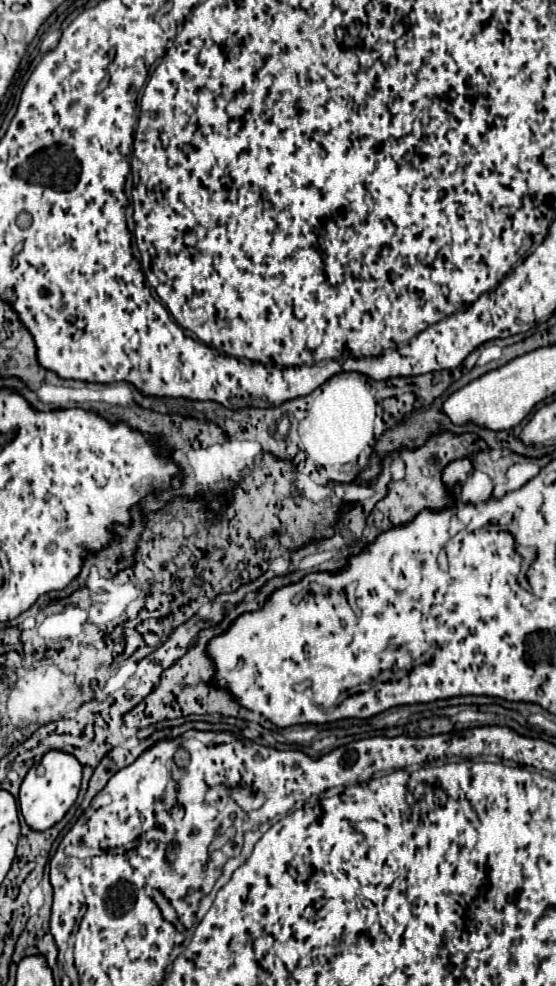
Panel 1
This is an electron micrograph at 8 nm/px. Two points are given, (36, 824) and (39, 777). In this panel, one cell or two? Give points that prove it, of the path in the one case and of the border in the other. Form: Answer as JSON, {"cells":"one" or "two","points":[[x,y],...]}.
{"cells":"one","points":[[44,801]]}

